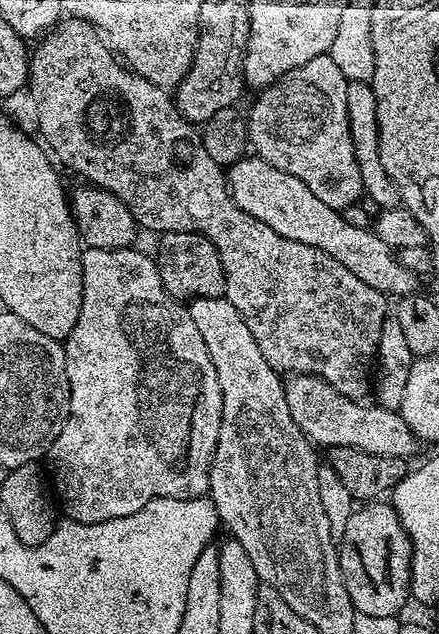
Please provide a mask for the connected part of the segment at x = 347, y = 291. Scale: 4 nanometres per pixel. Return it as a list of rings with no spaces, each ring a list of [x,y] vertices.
[[[61,19],[60,23],[47,33],[36,46],[37,48],[34,48],[28,62],[27,87],[32,88],[32,100],[36,103],[36,124],[40,127],[41,134],[44,135],[45,141],[43,140],[43,143],[50,149],[51,155],[61,165],[64,163],[66,167],[73,168],[78,175],[85,176],[88,179],[85,181],[89,185],[105,188],[110,194],[117,196],[130,210],[130,214],[141,229],[149,228],[150,231],[156,232],[155,234],[197,232],[210,242],[214,242],[214,246],[218,250],[218,258],[222,258],[222,270],[226,274],[224,296],[234,306],[234,310],[238,310],[238,314],[242,314],[242,322],[246,322],[250,334],[254,334],[254,342],[258,342],[258,350],[262,350],[262,358],[266,358],[270,367],[281,374],[321,376],[330,386],[334,386],[334,390],[338,390],[338,394],[351,400],[363,401],[367,397],[364,395],[367,392],[369,395],[370,392],[370,373],[374,368],[378,338],[382,334],[382,326],[386,319],[386,313],[384,313],[386,297],[378,290],[366,286],[366,282],[362,282],[362,278],[354,278],[354,274],[350,274],[350,270],[346,270],[346,266],[342,266],[342,262],[334,262],[334,258],[330,258],[330,254],[322,254],[322,250],[318,250],[314,246],[306,246],[302,242],[282,238],[282,234],[274,234],[274,230],[270,230],[270,226],[266,226],[264,222],[258,222],[258,218],[250,218],[250,214],[246,214],[240,209],[232,201],[232,196],[228,192],[225,169],[214,163],[203,145],[201,129],[197,125],[191,124],[176,109],[175,99],[165,89],[154,86],[154,82],[142,78],[137,72],[125,67],[114,55],[111,47],[106,43],[105,37],[97,32],[87,20]]]

